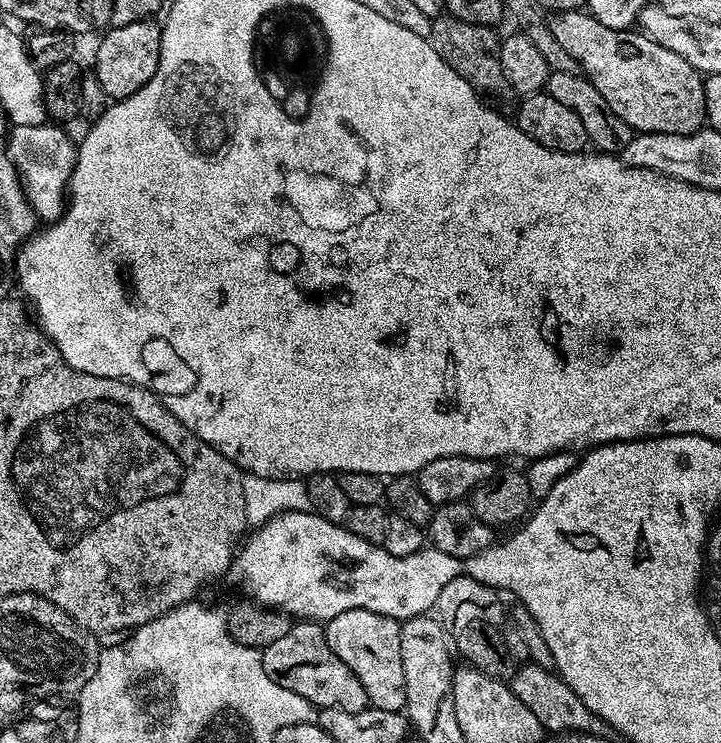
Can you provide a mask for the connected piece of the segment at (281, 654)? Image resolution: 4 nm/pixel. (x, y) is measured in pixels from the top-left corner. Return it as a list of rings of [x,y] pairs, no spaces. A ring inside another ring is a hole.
[[[296,622],[282,638],[270,642],[261,652],[262,666],[278,686],[286,686],[294,694],[306,698],[312,708],[333,708],[347,712],[362,712],[369,707],[362,682],[332,650],[324,637],[324,629],[316,622]]]

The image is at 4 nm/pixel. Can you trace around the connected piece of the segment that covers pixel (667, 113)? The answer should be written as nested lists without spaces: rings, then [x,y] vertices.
[[[586,10],[552,12],[546,23],[550,34],[578,62],[581,73],[606,98],[606,106],[636,132],[690,134],[705,127],[704,80],[686,58],[658,46],[639,30],[614,30],[602,26]]]

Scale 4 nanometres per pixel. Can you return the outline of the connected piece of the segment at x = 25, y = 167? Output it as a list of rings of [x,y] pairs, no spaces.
[[[52,122],[34,126],[15,125],[8,133],[8,157],[20,174],[29,204],[41,221],[59,220],[66,207],[68,179],[76,165],[77,145]]]

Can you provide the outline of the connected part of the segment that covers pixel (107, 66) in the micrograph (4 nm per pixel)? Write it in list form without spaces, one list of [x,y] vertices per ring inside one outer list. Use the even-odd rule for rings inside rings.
[[[150,19],[130,22],[130,26],[109,27],[103,33],[105,36],[96,48],[94,75],[108,98],[113,101],[126,98],[142,90],[142,86],[154,78],[160,61],[160,30],[161,25],[155,19]]]

